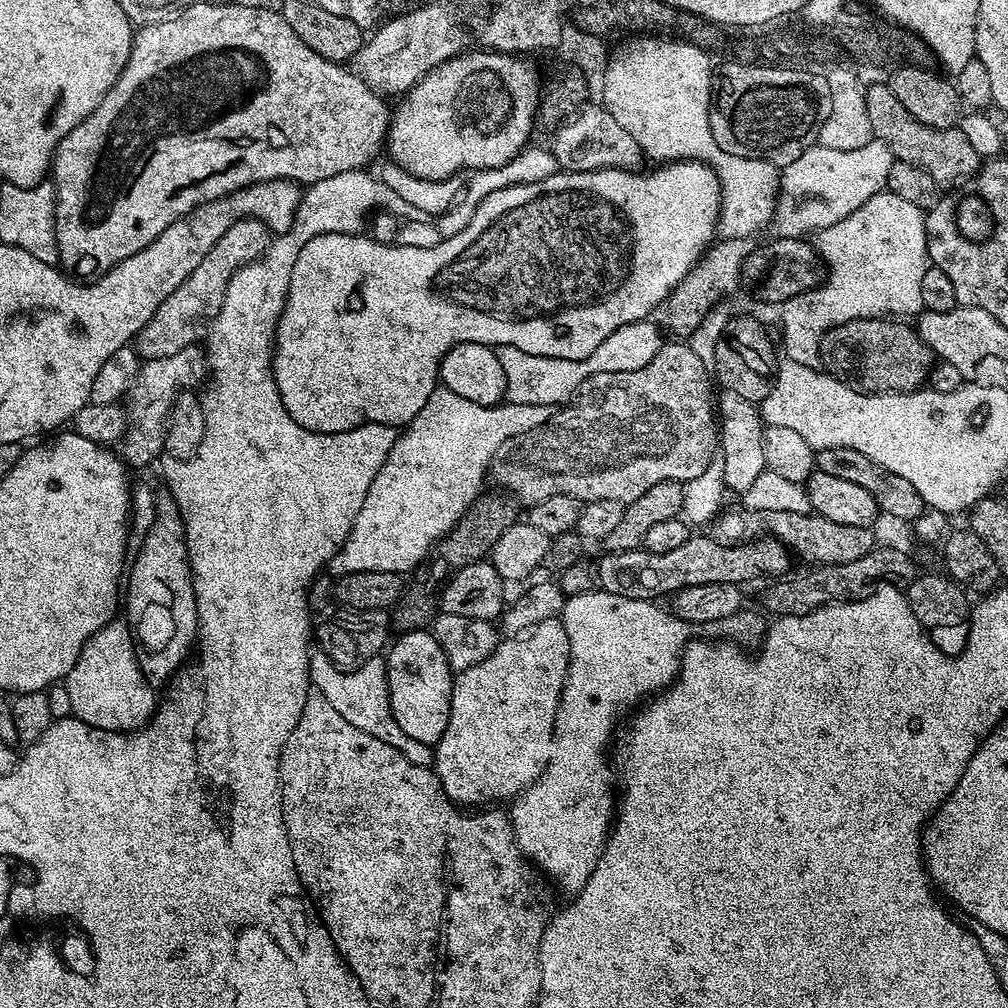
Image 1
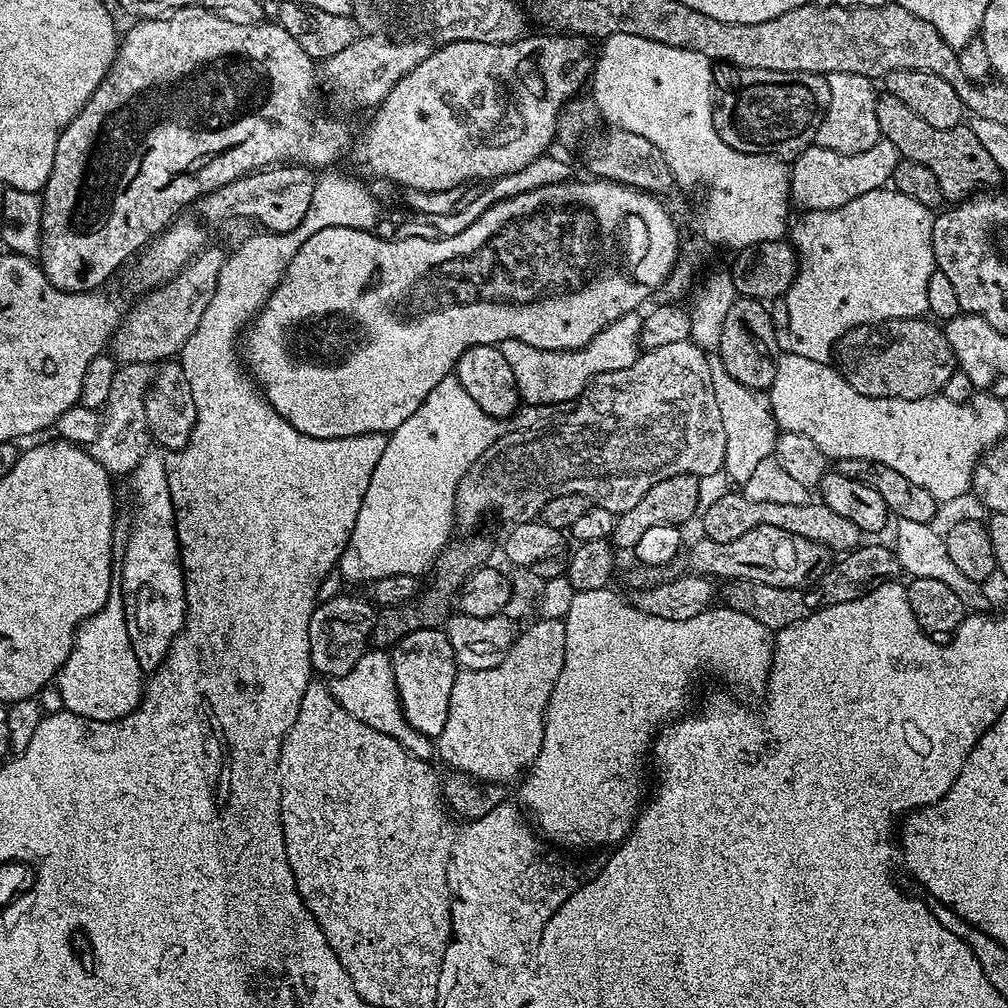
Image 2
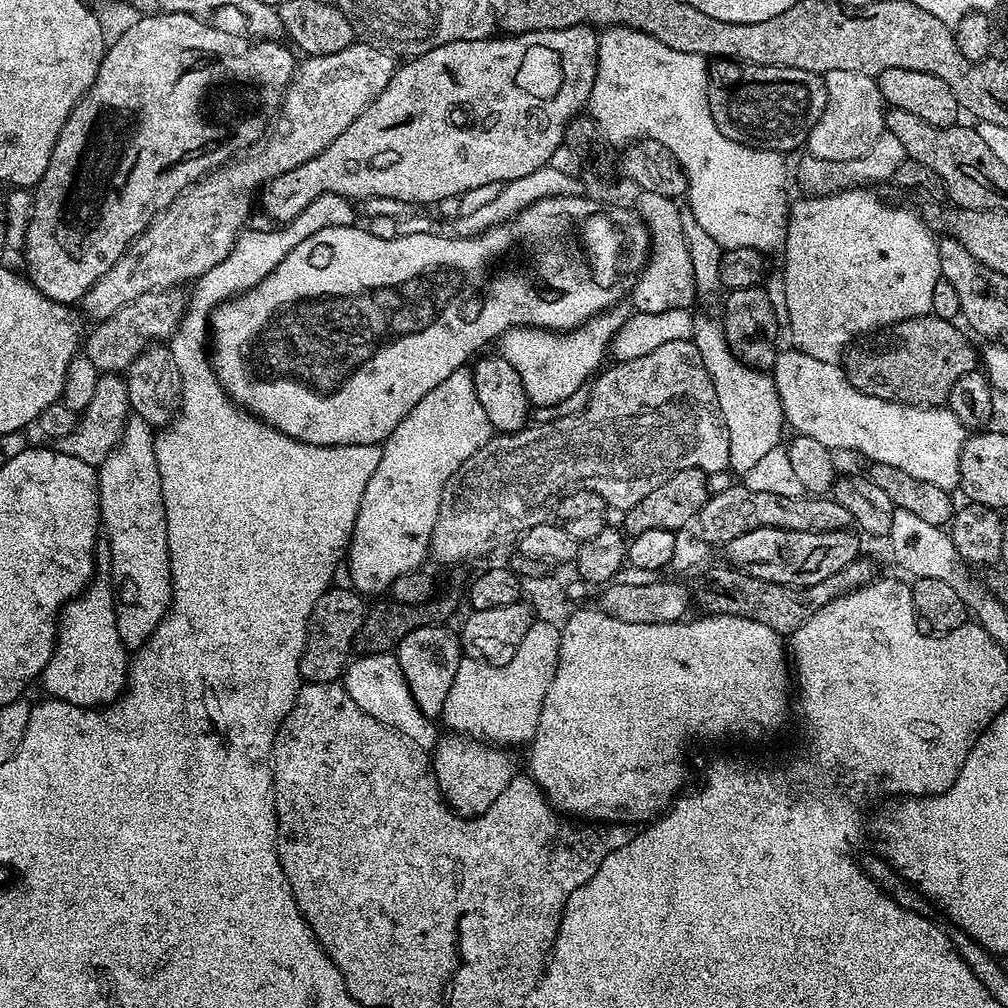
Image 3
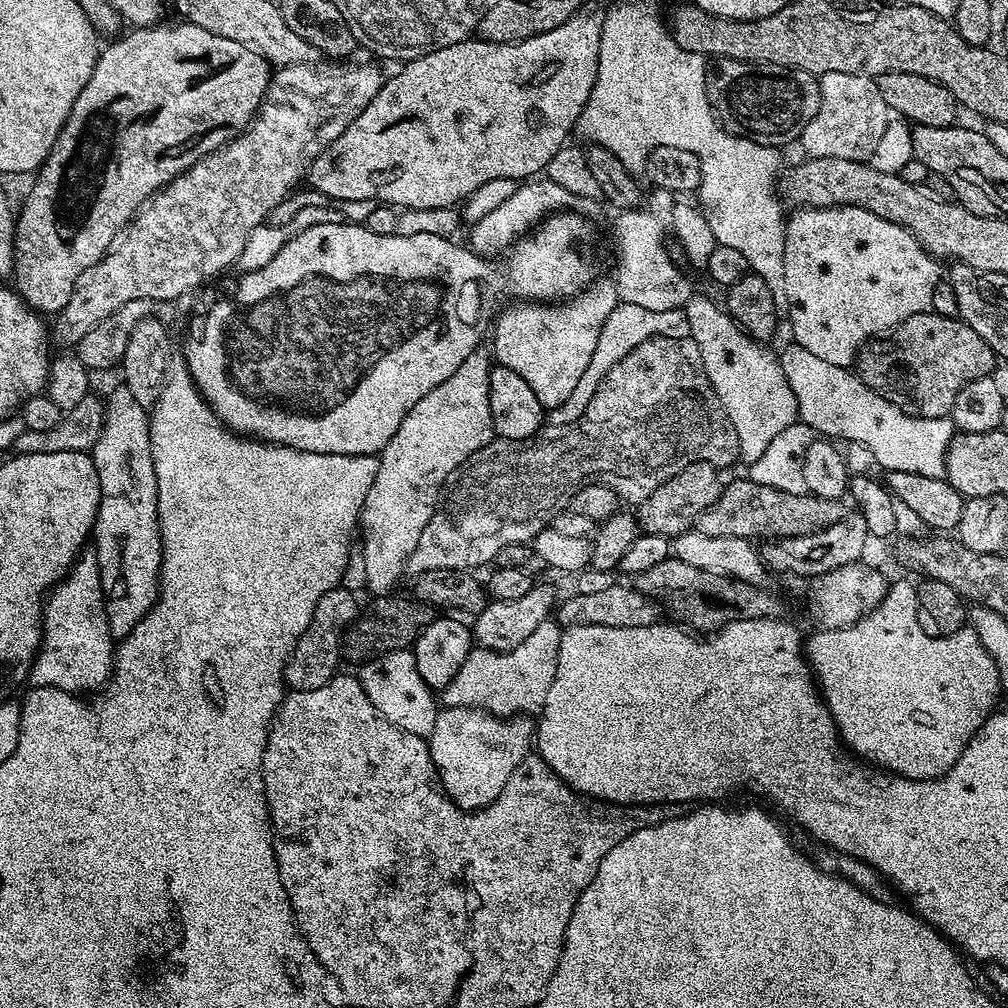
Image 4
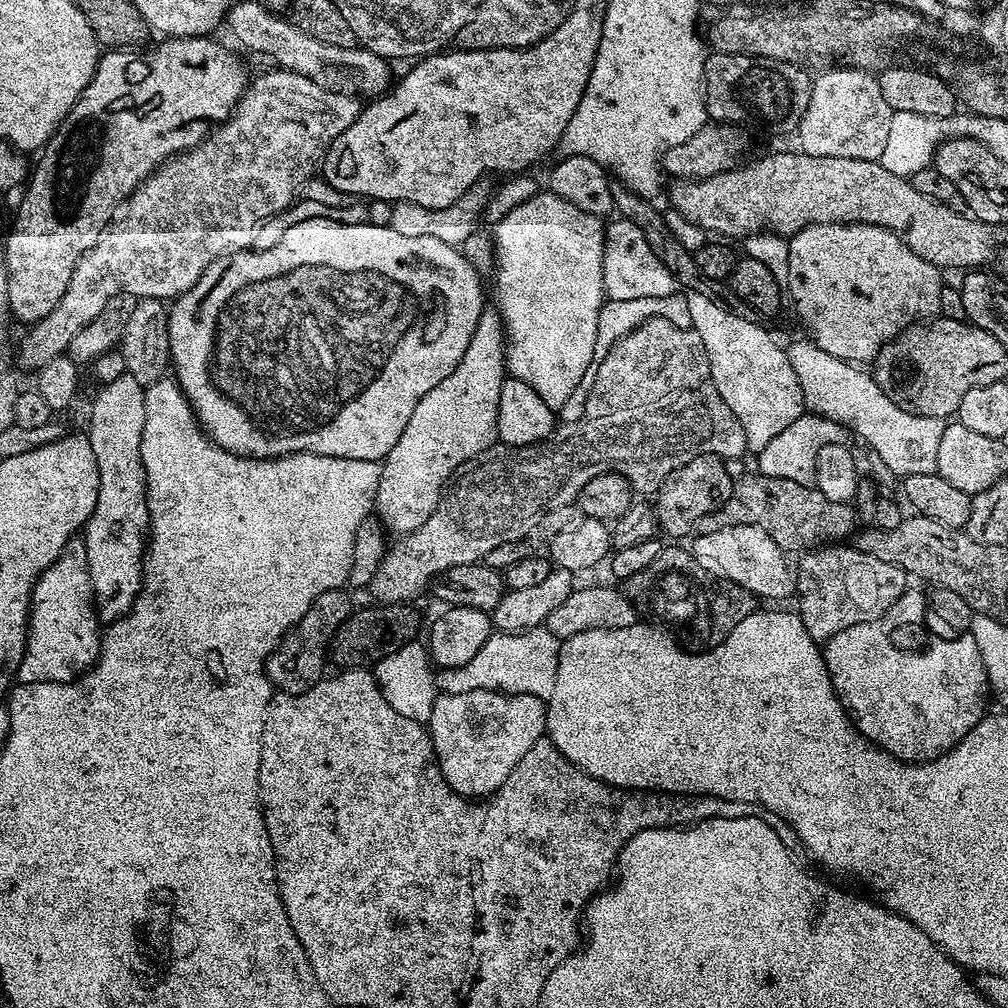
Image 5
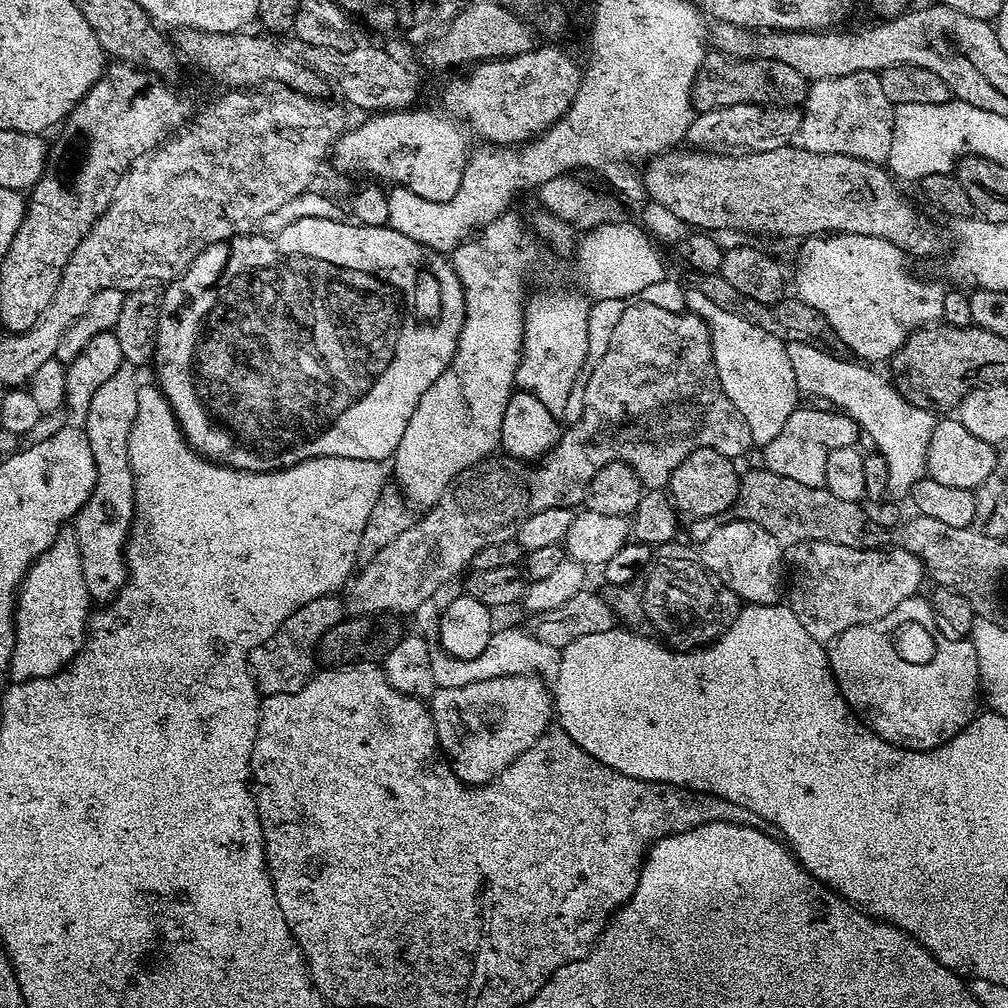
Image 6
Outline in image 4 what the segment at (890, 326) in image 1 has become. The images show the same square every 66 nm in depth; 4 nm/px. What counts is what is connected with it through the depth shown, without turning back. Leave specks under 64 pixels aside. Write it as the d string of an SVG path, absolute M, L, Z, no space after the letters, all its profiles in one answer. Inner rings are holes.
M931 310L914 314L885 335L869 340L860 349L854 368L860 380L874 390L886 402L898 406L906 414L922 418L942 418L948 416L954 406L954 398L962 386L974 382L983 376L992 376L992 367L998 363L998 357L990 347L963 320L942 317Z

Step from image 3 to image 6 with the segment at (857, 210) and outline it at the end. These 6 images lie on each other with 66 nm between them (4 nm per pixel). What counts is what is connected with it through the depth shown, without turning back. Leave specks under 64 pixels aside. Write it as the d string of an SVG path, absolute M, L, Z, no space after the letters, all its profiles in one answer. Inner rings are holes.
M837 233L807 237L801 244L796 264L797 299L818 310L839 337L841 345L854 351L857 359L872 364L887 361L917 328L943 319L945 289L910 275L906 254L885 239Z

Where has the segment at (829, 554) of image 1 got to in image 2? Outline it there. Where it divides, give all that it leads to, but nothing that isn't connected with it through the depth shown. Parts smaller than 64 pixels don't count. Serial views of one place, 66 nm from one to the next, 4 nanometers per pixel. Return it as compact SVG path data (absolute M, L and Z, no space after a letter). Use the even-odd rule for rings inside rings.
M729 490L724 497L714 503L714 506L703 509L702 532L714 542L731 542L756 526L776 526L781 530L789 531L790 534L801 535L802 538L822 543L836 554L847 554L853 548L859 548L862 543L860 528L854 526L854 522L842 518L842 514L834 514L834 510L830 510L830 506L826 506L823 502L809 502L798 506L783 502L750 502L750 498L735 491Z

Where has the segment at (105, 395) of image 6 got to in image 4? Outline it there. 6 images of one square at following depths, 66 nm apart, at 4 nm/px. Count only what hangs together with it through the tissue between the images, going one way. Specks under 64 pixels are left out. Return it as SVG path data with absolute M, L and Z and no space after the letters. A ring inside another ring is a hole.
M119 386L112 392L112 397L107 397L106 407L104 410L104 428L100 432L98 442L90 449L90 455L94 466L98 470L98 482L100 483L100 505L98 506L98 514L96 521L92 523L91 543L96 549L96 557L98 558L98 566L100 567L100 577L102 578L102 590L104 591L104 605L106 606L106 618L110 626L110 634L113 641L119 642L130 634L130 630L134 630L134 626L138 626L138 622L142 622L142 618L146 618L146 614L156 604L156 598L160 595L160 567L162 566L162 534L160 533L160 523L158 522L158 482L154 478L154 458L150 454L150 426L148 418L149 409L143 408L134 398L134 394L130 394L130 390L126 386Z

